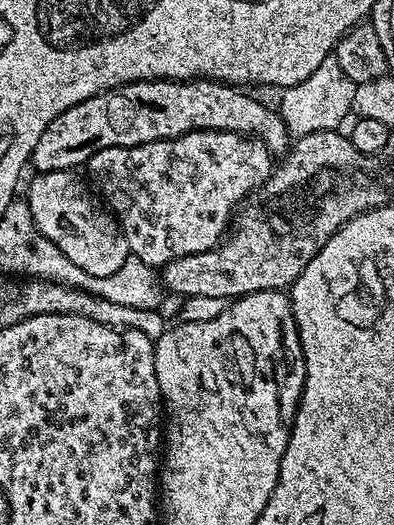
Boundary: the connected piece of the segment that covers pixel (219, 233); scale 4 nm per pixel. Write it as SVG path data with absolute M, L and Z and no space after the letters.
M207 130L206 132L188 132L182 136L177 136L174 140L156 140L155 142L147 142L146 144L131 146L130 148L98 150L89 160L87 171L89 171L90 176L88 176L88 179L91 181L91 184L91 179L93 179L94 185L92 184L92 187L96 189L99 196L99 191L101 191L102 197L100 196L100 199L102 201L109 200L110 205L108 204L108 207L115 213L115 219L121 226L121 233L127 238L127 246L129 247L130 253L137 255L143 262L149 264L150 268L160 270L166 264L170 264L175 258L183 258L184 256L199 254L200 252L206 252L212 248L216 248L230 227L231 213L246 197L261 187L261 184L269 177L269 173L273 171L274 167L274 157L269 155L267 146L261 140L251 136L243 136L240 132L216 132L215 130Z

